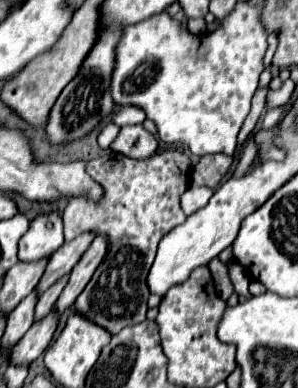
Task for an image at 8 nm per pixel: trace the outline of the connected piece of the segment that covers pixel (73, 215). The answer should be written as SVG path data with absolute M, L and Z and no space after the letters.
M167 149L147 160L135 160L113 152L107 156L89 160L89 164L87 164L89 176L105 188L105 196L101 198L101 202L85 202L83 198L71 198L67 202L67 208L63 212L65 242L71 242L73 234L83 234L83 232L91 232L91 230L95 230L95 234L107 236L107 254L105 254L101 266L95 270L91 282L85 286L85 290L77 298L75 310L93 318L93 322L97 322L99 326L105 326L105 330L109 330L111 334L117 334L125 326L139 324L145 320L147 298L149 298L149 288L147 288L145 280L147 280L149 268L155 260L159 240L171 228L175 228L177 224L181 224L187 218L179 206L179 198L189 188L191 168L190 158L175 149Z

